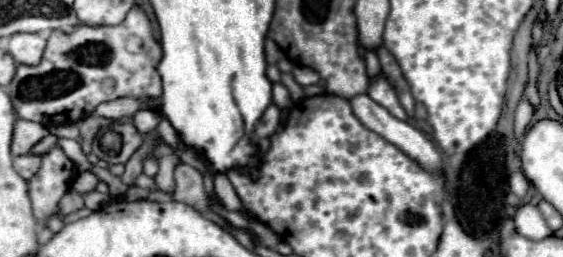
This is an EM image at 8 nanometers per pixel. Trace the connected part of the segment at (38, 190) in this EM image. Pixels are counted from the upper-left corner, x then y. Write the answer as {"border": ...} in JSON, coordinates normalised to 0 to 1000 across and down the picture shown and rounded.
{"border":[[[96,572],[82,603],[75,603],[75,642],[60,696],[50,704],[50,759],[57,782],[60,844],[71,875],[103,829],[99,798],[110,759],[121,743],[121,704],[110,704],[110,588]]]}

